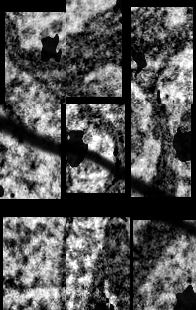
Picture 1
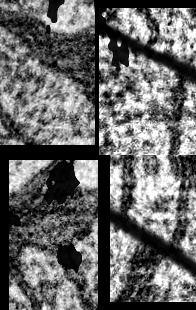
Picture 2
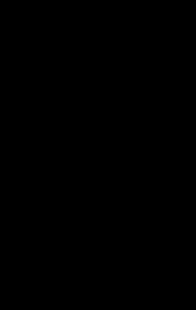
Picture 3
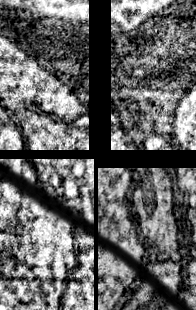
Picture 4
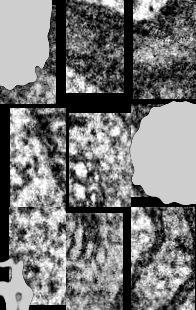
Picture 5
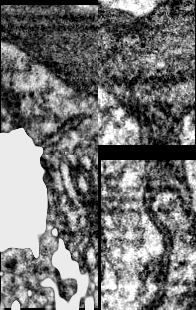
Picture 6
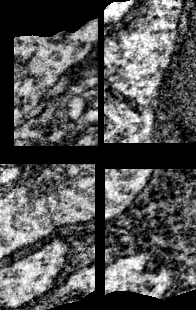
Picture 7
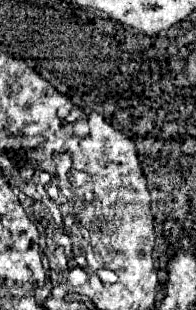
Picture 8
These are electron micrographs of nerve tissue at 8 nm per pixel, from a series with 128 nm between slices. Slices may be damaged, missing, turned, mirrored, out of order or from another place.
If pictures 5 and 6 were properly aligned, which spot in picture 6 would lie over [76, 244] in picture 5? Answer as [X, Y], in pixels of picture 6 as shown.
[84, 236]

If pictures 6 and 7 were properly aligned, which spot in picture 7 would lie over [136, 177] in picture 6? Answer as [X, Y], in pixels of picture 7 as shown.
[90, 203]

